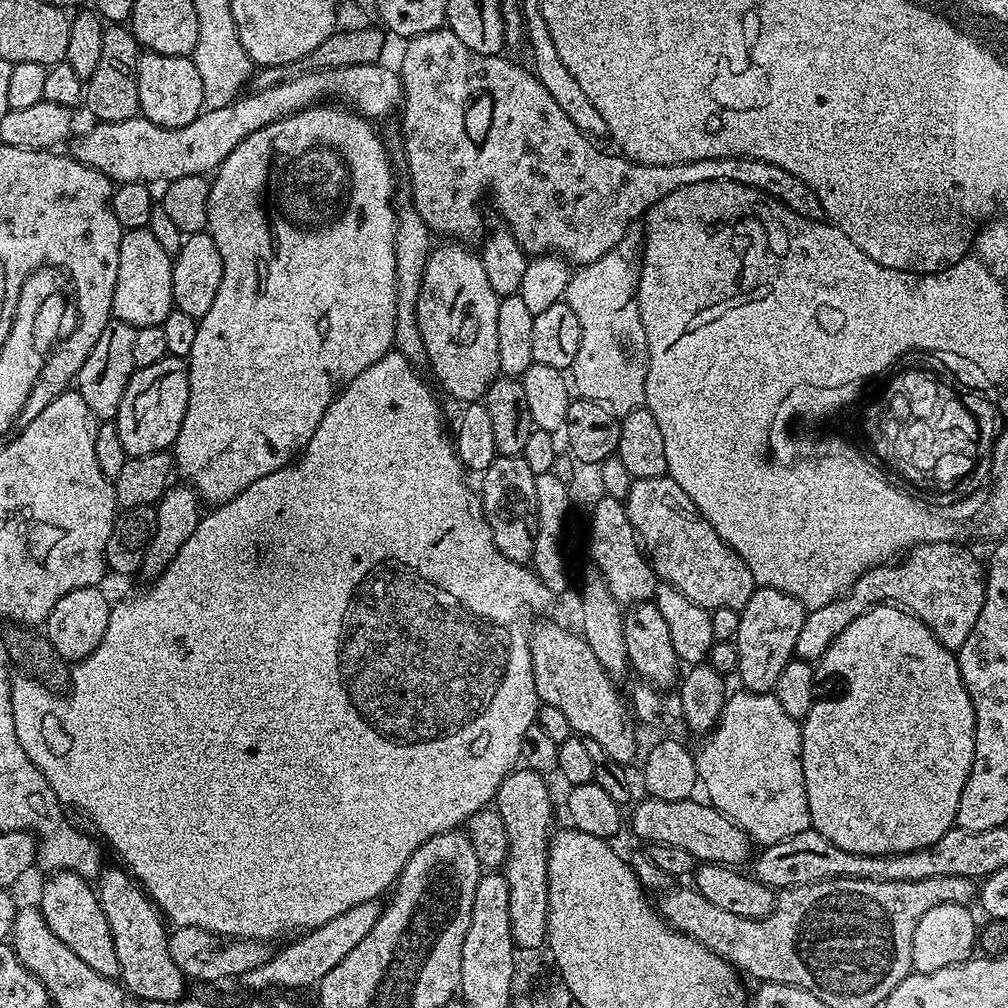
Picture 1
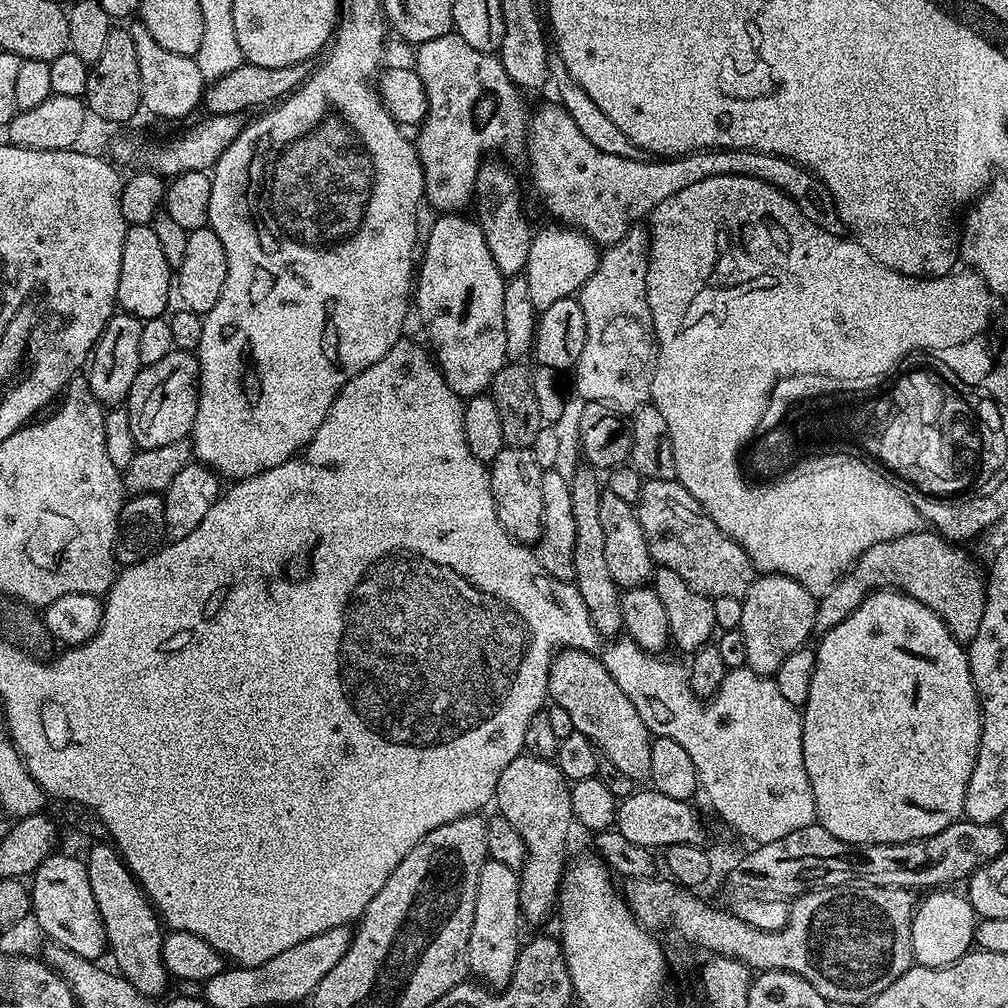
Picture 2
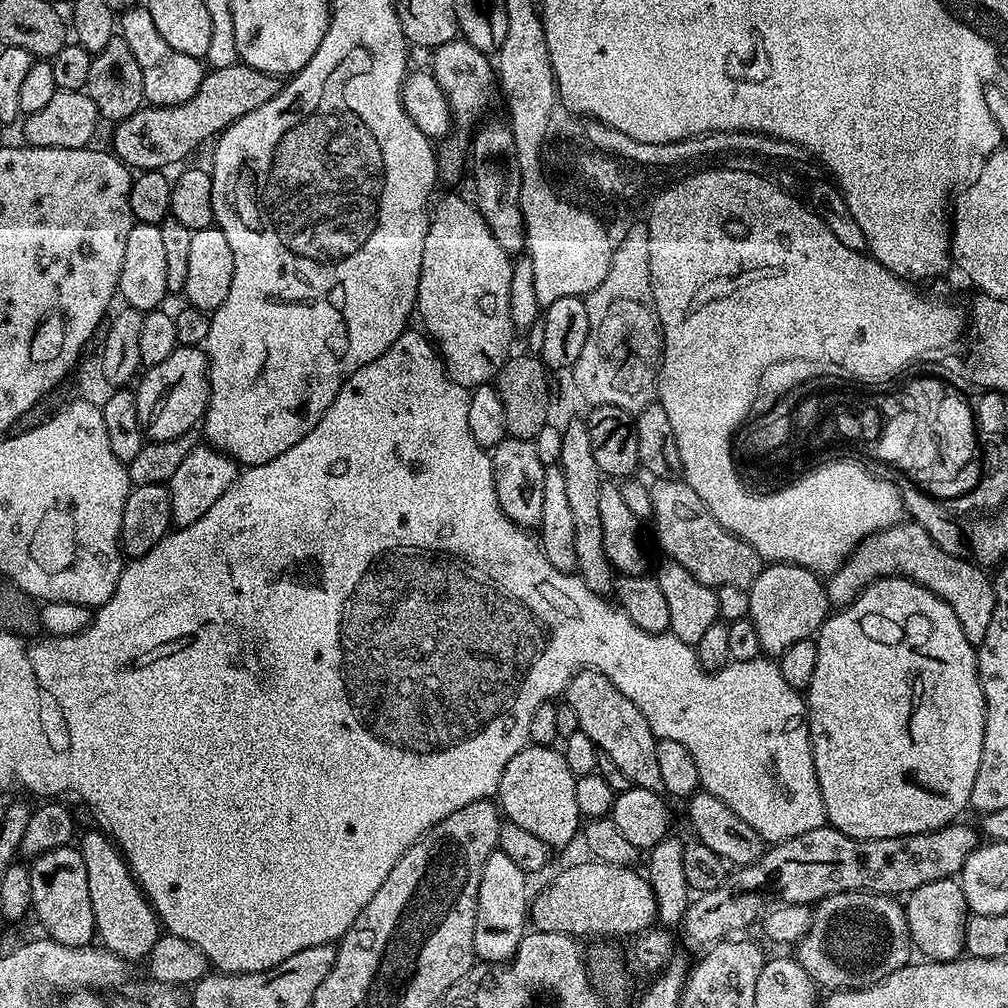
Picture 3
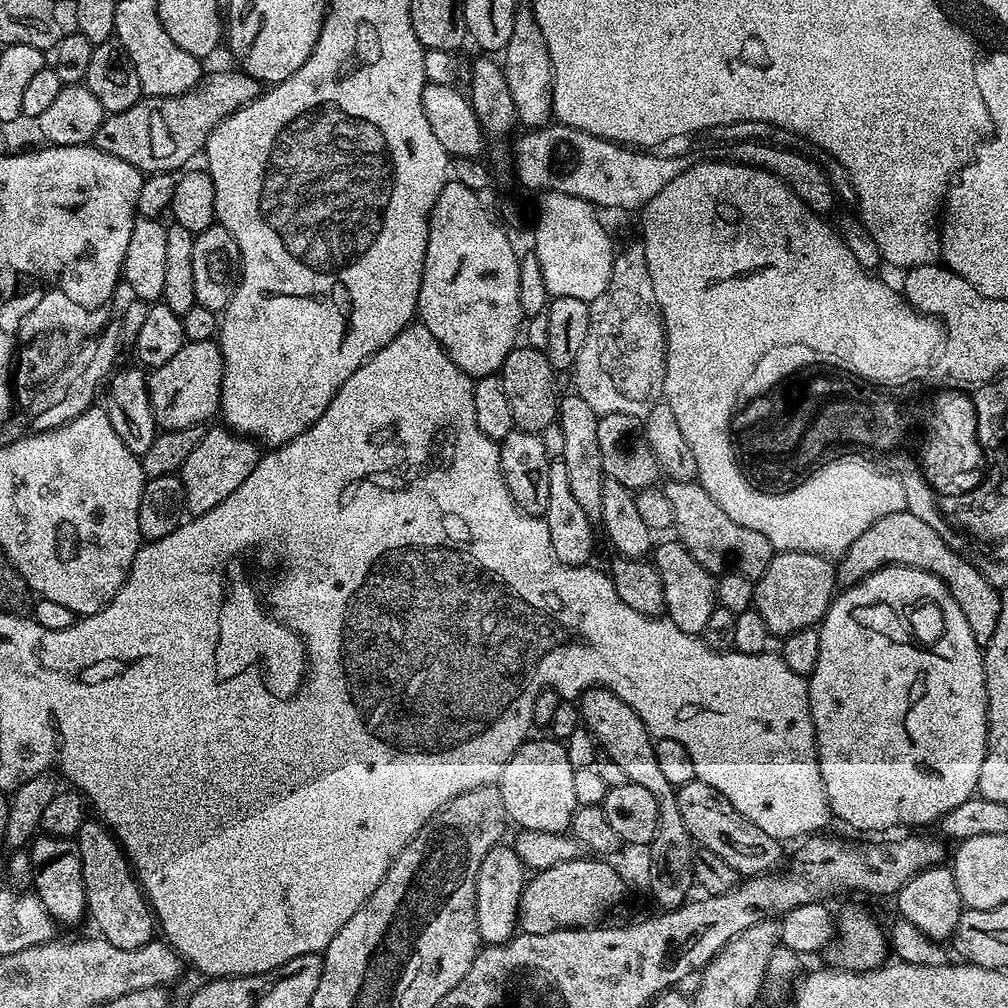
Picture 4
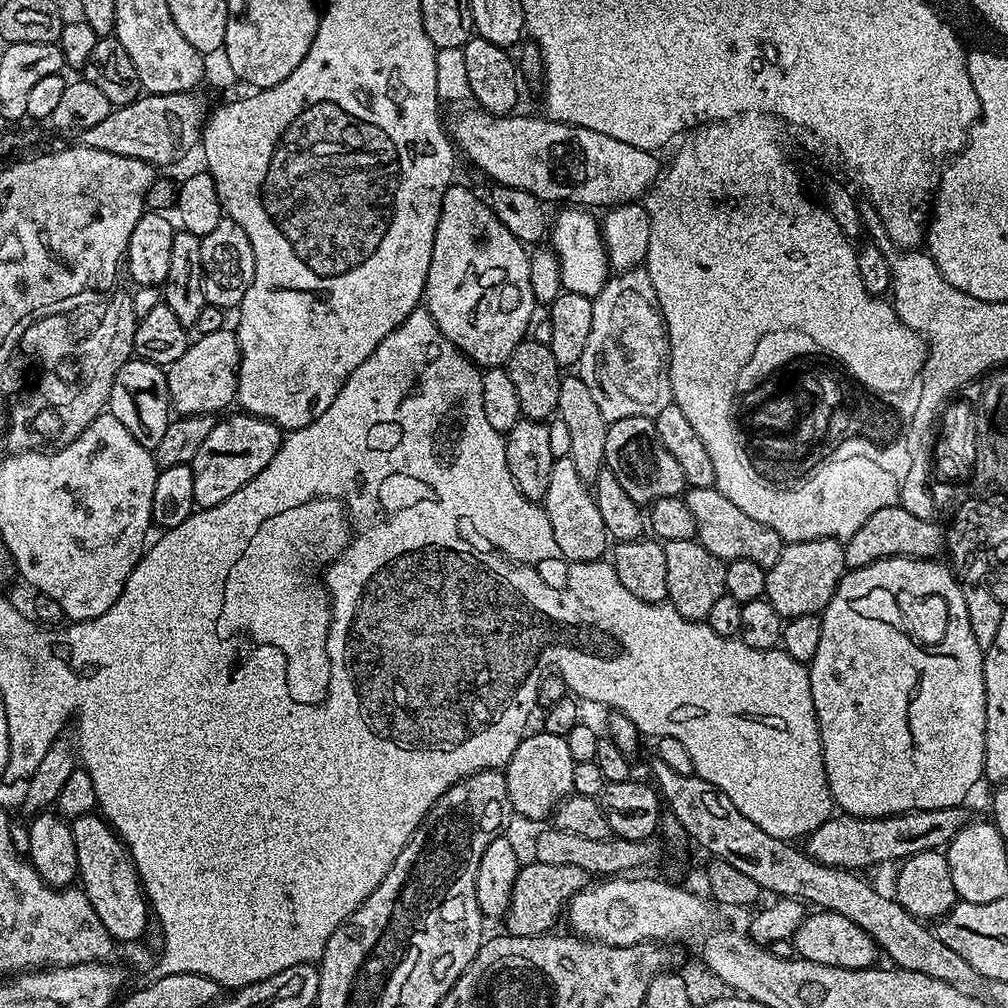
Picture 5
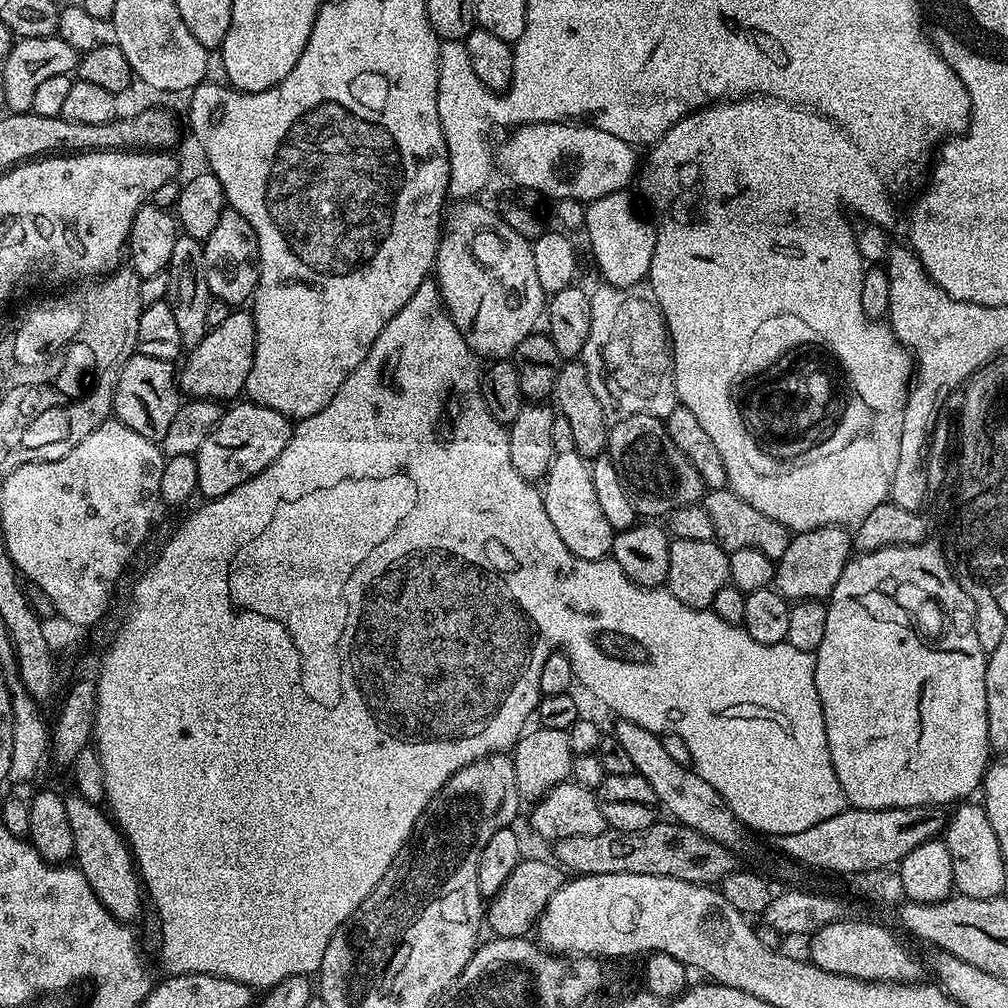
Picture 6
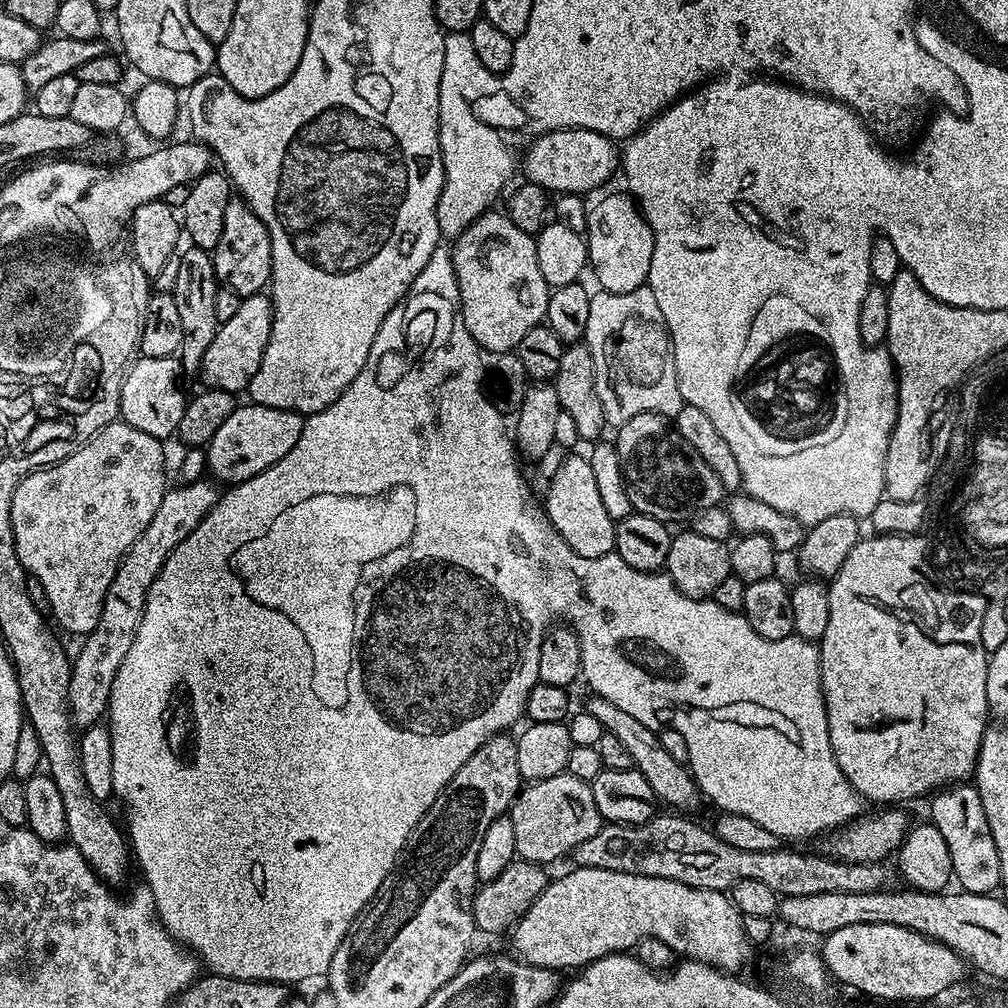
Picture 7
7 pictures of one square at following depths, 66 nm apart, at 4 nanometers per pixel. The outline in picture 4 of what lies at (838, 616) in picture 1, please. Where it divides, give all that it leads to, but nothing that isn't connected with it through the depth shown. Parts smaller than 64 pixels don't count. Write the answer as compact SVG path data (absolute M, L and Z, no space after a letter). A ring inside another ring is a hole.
M906 509L896 514L888 514L871 524L870 528L856 538L839 557L836 580L841 587L856 585L862 578L868 577L880 567L906 565L921 572L938 577L947 586L948 595L960 606L974 638L981 646L988 644L997 626L1001 614L1001 600L997 587L982 577L965 555L954 549L933 530L929 524L921 521ZM996 588L996 589L995 589Z

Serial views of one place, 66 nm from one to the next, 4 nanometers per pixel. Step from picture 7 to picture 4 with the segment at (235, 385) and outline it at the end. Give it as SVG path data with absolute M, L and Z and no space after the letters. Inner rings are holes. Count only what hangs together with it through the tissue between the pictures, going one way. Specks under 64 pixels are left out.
M215 339L206 342L194 342L189 340L170 358L170 362L162 362L162 366L151 369L147 373L148 397L150 406L154 410L154 418L157 425L164 430L178 430L195 424L207 425L208 419L214 417L220 411L220 391L222 390L222 378L224 377L224 359L220 353L219 343Z

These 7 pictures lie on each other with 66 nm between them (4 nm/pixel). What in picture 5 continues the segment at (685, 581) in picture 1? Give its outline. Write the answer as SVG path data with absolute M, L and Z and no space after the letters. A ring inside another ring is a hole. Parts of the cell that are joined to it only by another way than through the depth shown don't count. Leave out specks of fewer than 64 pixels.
M689 487L686 501L696 523L695 539L719 560L749 560L764 569L778 562L778 554L782 547L778 533L770 526L762 526L762 522L754 522L750 514L738 510L738 506L734 506L734 502L730 502L730 498L723 496L716 487Z

